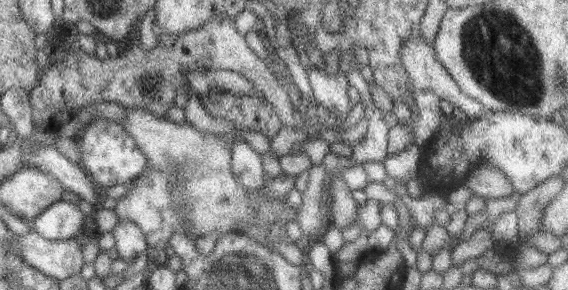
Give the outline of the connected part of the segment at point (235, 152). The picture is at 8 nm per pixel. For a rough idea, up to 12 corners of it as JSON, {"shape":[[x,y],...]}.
{"shape":[[232,144],[230,170],[247,190],[264,184],[261,156]]}

